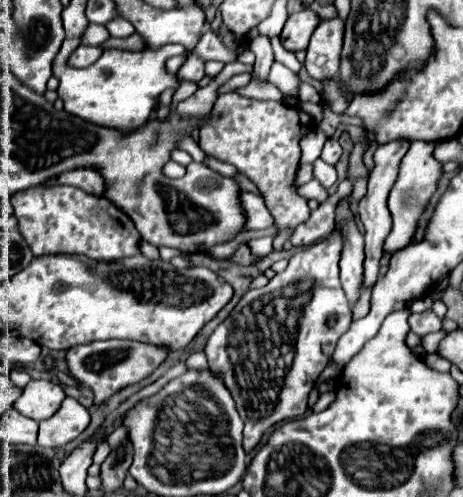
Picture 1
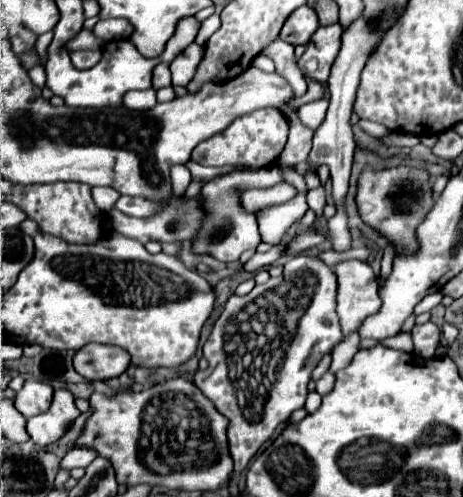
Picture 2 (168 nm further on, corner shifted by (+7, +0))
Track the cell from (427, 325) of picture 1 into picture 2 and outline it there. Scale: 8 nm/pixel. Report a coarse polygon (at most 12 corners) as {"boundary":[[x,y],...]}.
{"boundary":[[433,321],[413,327],[415,353],[435,355],[441,331]]}

